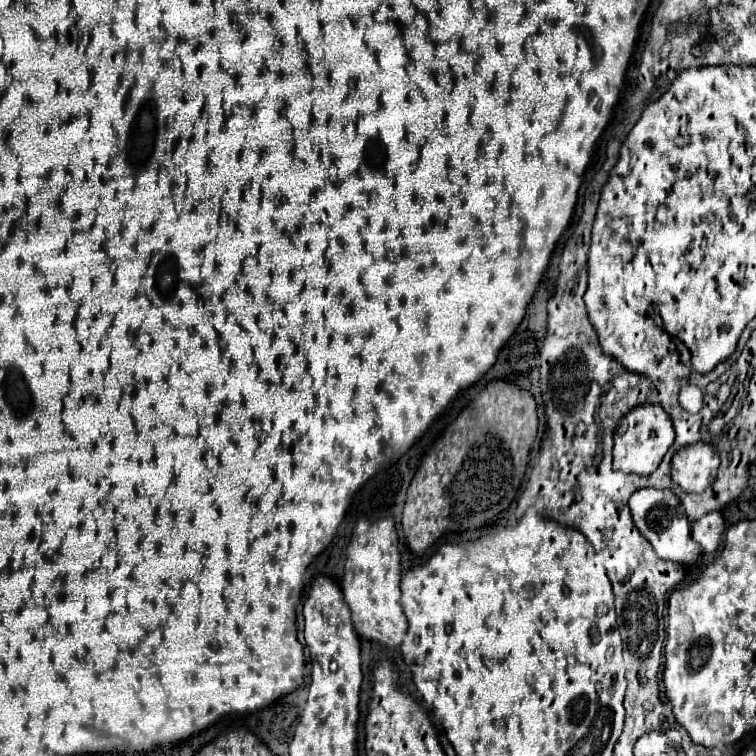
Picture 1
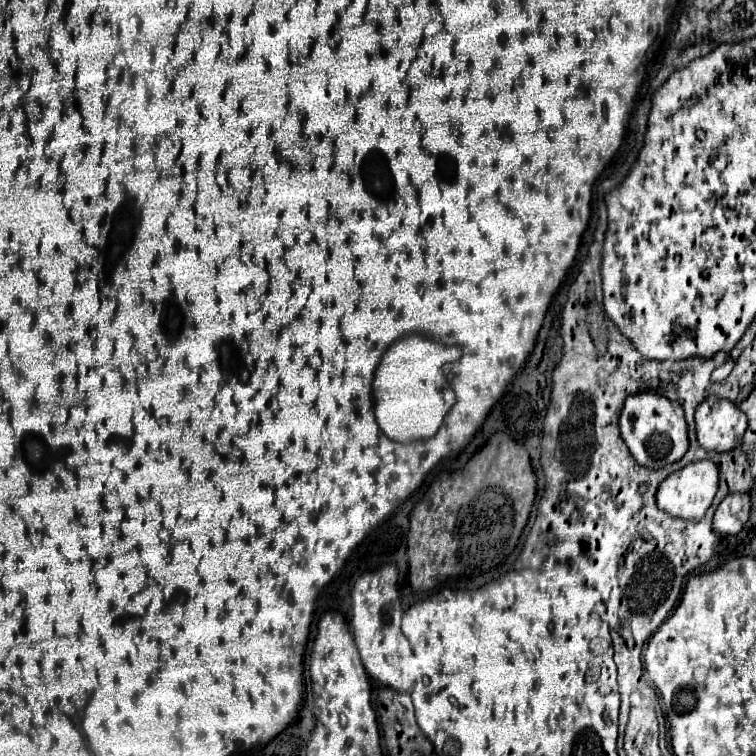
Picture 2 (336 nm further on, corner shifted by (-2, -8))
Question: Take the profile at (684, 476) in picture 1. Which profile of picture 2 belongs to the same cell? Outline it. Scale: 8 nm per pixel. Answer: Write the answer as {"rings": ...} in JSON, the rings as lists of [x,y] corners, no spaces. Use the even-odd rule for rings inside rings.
{"rings":[[[710,396],[696,410],[696,436],[706,452],[726,454],[740,446],[746,432],[746,416],[736,404]]]}

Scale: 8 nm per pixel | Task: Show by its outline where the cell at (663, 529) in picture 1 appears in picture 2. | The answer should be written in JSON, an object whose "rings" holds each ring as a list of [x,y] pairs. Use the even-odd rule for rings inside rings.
{"rings":[[[698,460],[692,462],[684,468],[680,468],[678,472],[670,474],[656,492],[656,504],[662,512],[670,514],[672,518],[680,518],[680,520],[692,520],[692,522],[700,522],[706,514],[706,510],[710,508],[714,494],[718,490],[718,468],[716,464],[712,464],[710,460]]]}

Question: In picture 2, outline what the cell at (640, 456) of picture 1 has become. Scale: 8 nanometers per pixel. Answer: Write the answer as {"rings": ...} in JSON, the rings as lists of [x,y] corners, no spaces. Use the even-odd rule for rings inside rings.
{"rings":[[[650,392],[650,394],[628,396],[620,412],[620,430],[622,430],[622,440],[630,448],[630,454],[634,456],[634,460],[648,470],[674,464],[688,450],[684,410],[680,408],[680,404],[668,400],[662,394]]]}

